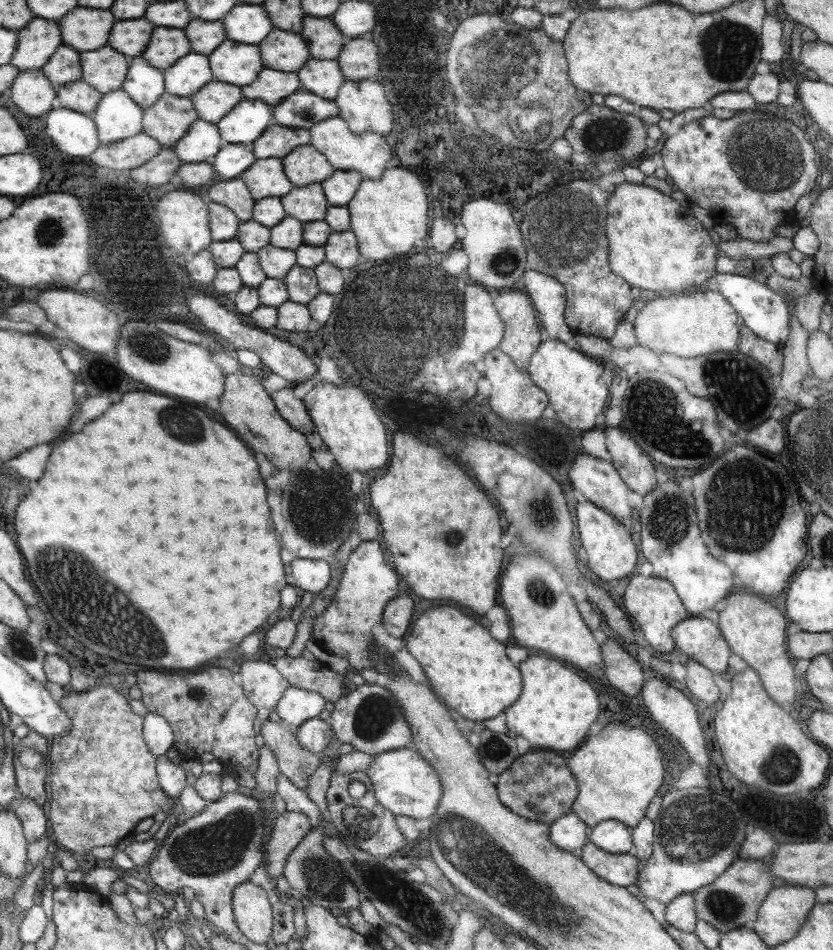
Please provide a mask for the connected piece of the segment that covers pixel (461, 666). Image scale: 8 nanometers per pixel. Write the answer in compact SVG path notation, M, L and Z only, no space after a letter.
M440 606L422 614L406 640L410 654L422 664L426 678L442 702L474 722L496 718L522 692L522 676L506 656L506 646L456 608Z

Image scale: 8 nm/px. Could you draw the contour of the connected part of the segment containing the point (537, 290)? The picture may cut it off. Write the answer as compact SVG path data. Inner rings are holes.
M525 270L522 282L526 294L537 307L538 318L541 318L542 328L548 332L548 336L569 343L570 347L576 349L576 333L565 320L568 296L563 284L556 278L536 270Z

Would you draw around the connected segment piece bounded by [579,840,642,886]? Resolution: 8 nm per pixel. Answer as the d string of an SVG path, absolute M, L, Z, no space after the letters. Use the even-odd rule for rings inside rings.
M588 840L579 853L582 860L602 879L614 885L637 884L642 862L634 854L612 854Z

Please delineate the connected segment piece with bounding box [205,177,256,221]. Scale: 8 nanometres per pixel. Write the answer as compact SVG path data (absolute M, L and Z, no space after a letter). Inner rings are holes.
M241 177L212 185L205 198L207 201L227 206L241 221L249 221L253 218L256 200Z

